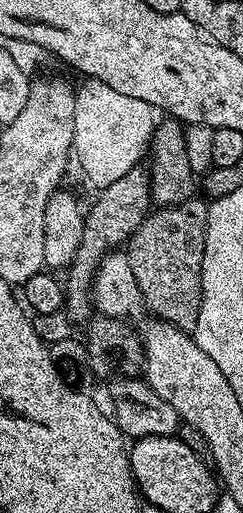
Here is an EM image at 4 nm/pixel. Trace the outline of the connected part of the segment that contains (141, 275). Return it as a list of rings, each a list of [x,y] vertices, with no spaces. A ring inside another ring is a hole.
[[[195,200],[159,207],[148,213],[125,246],[129,267],[133,267],[137,287],[150,316],[184,331],[194,330],[203,287],[208,202]]]

